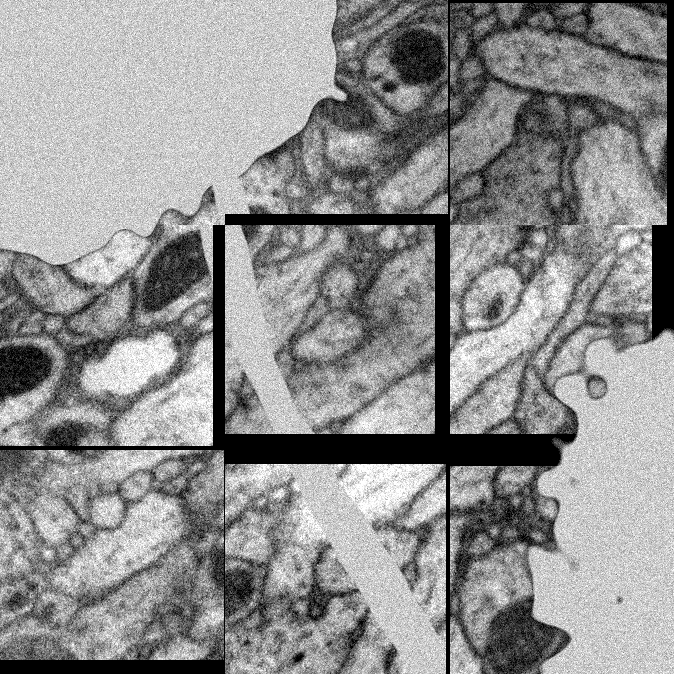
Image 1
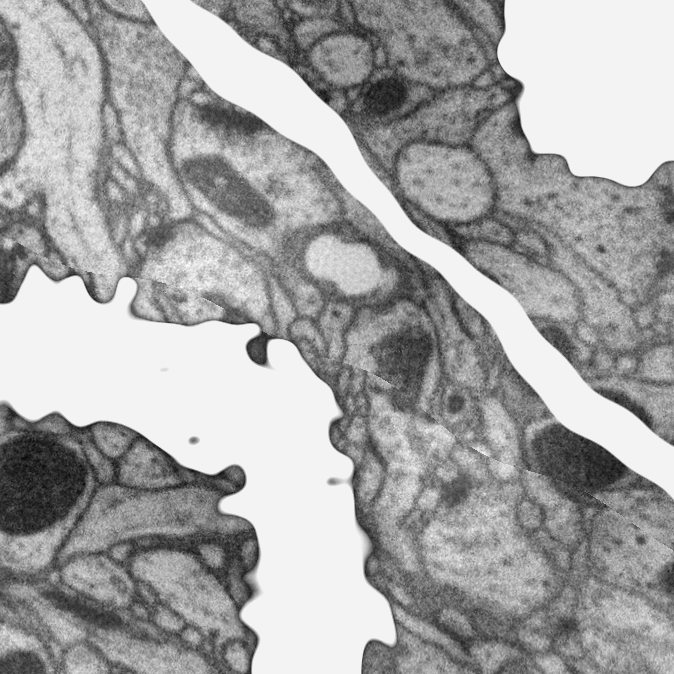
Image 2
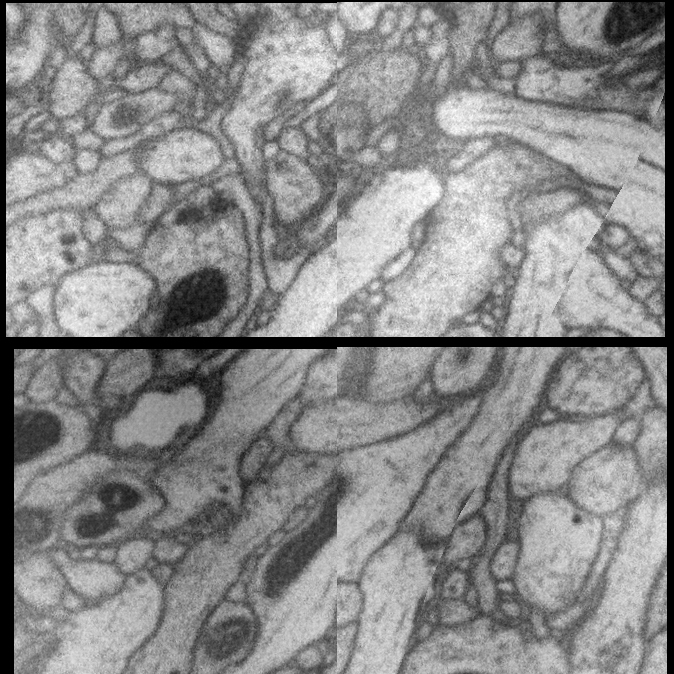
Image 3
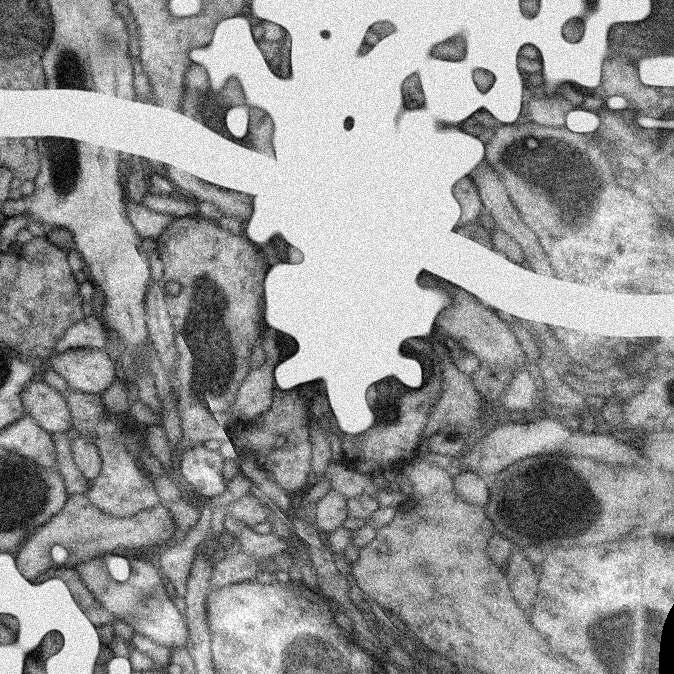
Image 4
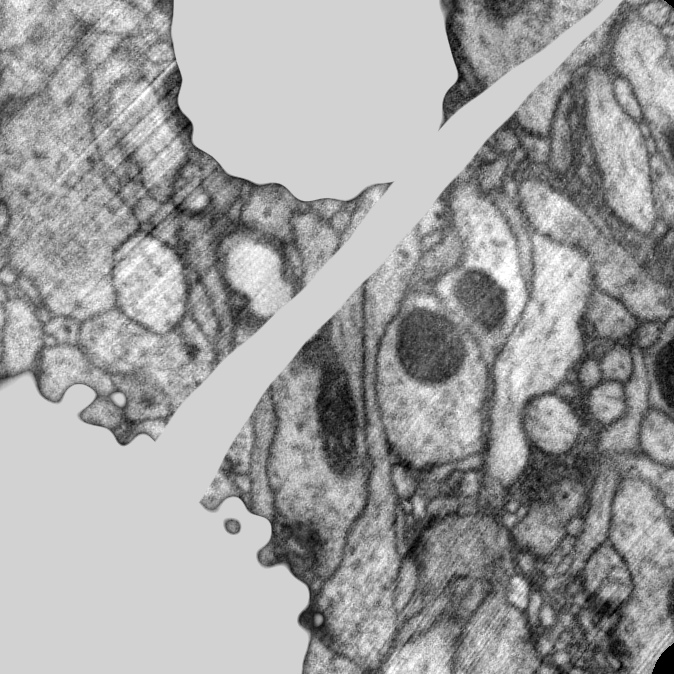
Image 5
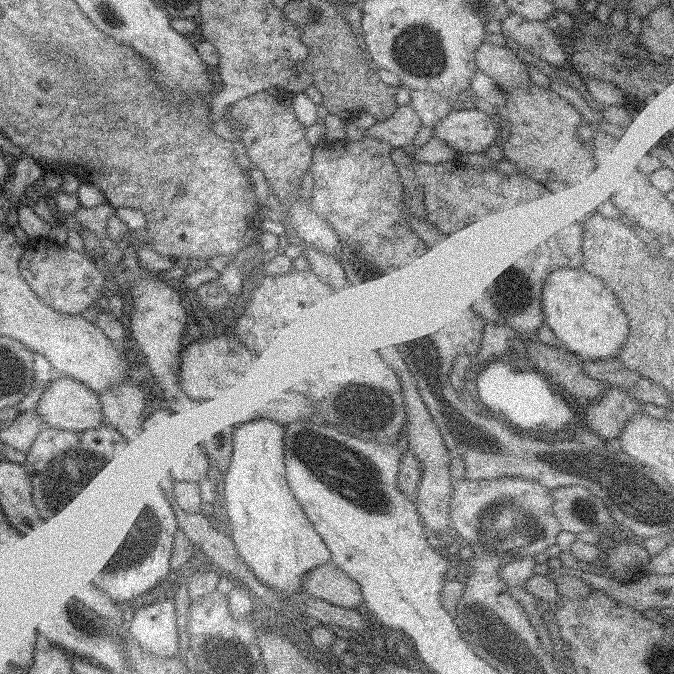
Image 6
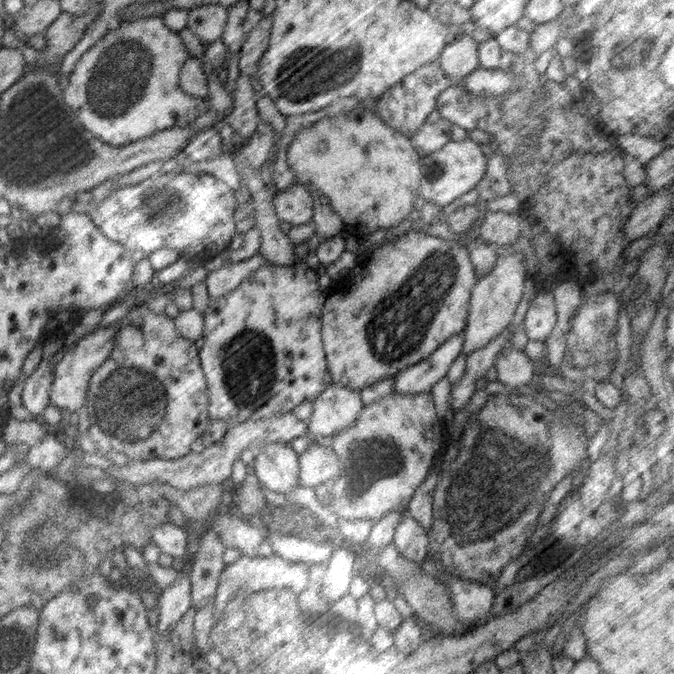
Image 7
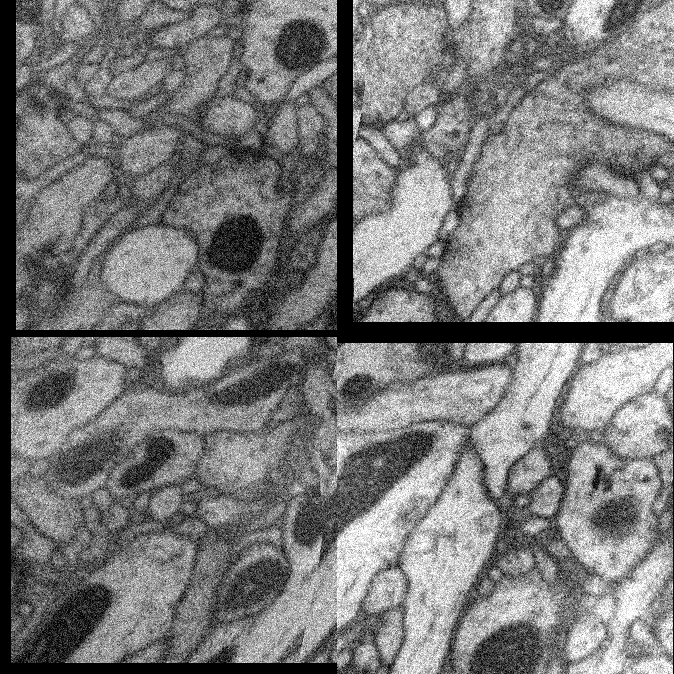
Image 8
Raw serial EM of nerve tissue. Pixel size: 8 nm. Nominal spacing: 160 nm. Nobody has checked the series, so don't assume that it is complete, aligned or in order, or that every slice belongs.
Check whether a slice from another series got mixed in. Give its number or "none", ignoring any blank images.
7

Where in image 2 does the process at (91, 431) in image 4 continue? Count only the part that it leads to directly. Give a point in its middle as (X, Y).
(143, 466)

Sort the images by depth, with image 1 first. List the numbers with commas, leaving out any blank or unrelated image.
1, 3, 8, 6, 5, 2, 4

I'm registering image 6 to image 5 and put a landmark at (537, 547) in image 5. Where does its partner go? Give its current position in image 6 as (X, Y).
(132, 264)

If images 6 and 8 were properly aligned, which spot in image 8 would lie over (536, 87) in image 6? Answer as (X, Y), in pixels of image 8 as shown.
(189, 72)

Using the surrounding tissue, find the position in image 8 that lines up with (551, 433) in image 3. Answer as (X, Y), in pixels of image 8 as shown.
(594, 372)

